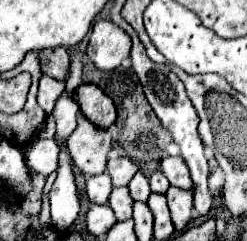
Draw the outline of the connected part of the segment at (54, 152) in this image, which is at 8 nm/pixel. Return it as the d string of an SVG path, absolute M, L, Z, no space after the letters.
M38 138L36 142L30 144L30 148L26 148L24 154L28 168L36 174L50 176L58 166L58 146L54 140Z

